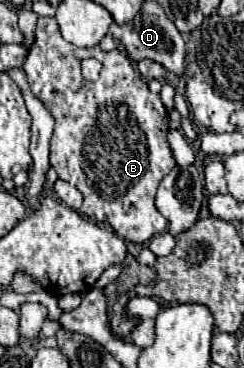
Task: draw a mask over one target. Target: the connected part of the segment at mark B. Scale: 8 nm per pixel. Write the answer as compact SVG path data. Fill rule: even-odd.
M38 18L34 44L28 50L24 72L28 76L28 84L32 94L46 106L46 110L54 116L54 134L50 140L50 164L58 172L60 180L76 186L84 202L80 206L80 214L88 216L96 222L108 222L114 232L136 244L146 244L152 236L166 232L168 220L156 210L154 196L160 180L176 166L172 150L168 146L168 112L160 100L160 94L148 90L146 80L136 72L132 62L126 58L122 50L102 52L100 46L94 48L78 48L70 46L58 34L56 18ZM82 58L96 58L102 62L100 78L96 82L86 82L80 72Z

